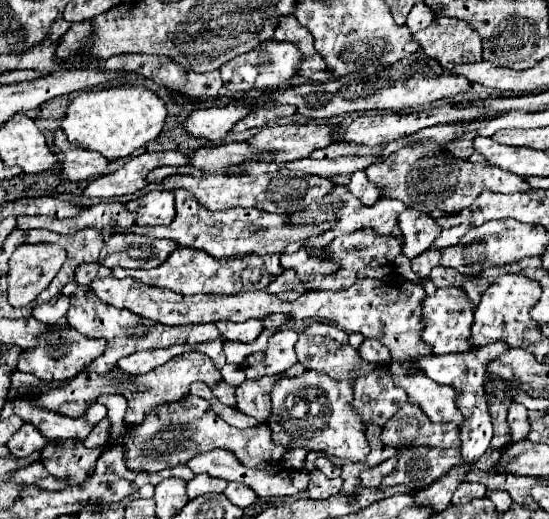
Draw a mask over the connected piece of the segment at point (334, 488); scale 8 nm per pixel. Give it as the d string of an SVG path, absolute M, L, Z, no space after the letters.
M315 470L315 472L311 472L311 488L307 490L307 496L317 498L317 500L327 500L327 498L339 494L341 486L343 486L341 478L331 480L323 472Z

